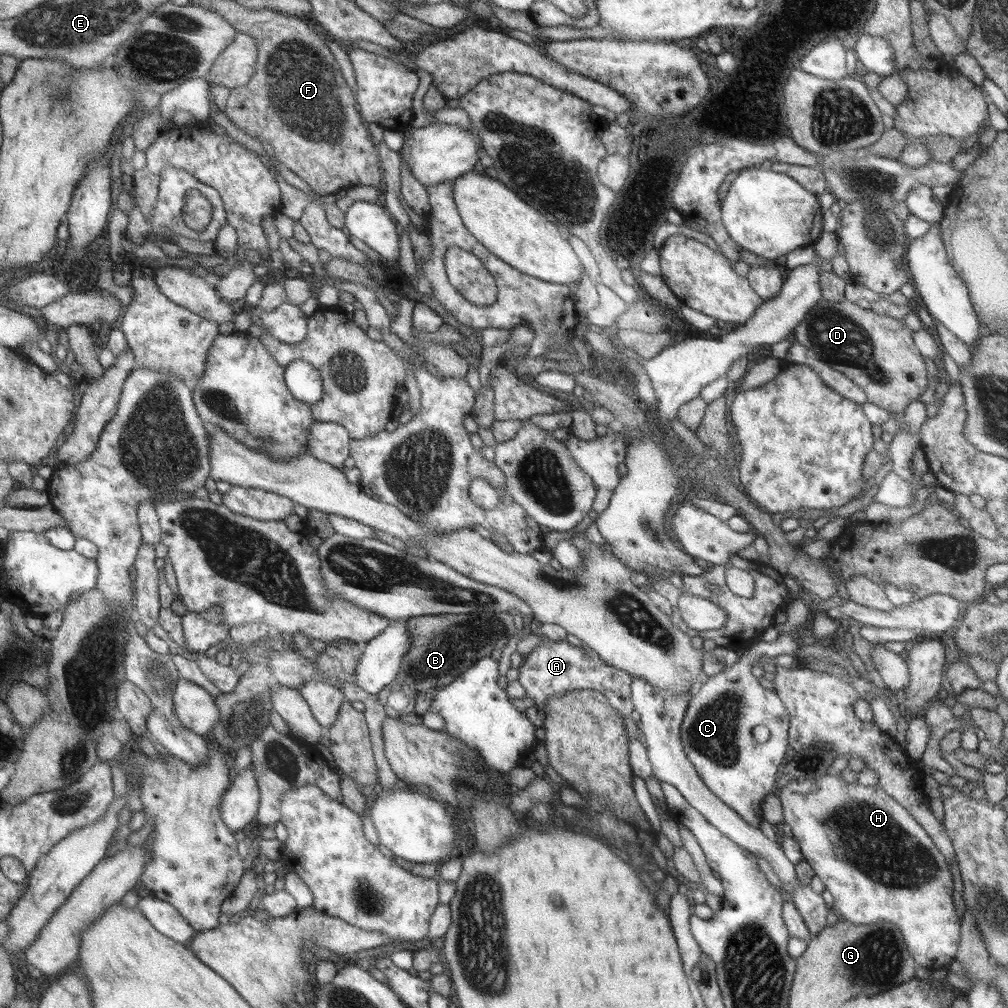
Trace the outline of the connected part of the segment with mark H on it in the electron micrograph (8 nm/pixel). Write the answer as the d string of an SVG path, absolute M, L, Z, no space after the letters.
M826 774L822 778L794 780L790 784L782 785L776 795L780 799L782 806L783 823L790 826L792 836L797 840L805 862L814 869L815 876L821 878L825 887L831 892L834 900L833 910L839 919L848 920L852 924L876 924L880 921L894 924L903 934L907 947L918 966L924 966L929 970L948 967L956 960L961 937L961 920L956 914L954 898L952 897L952 894L954 894L954 880L952 879L952 873L950 873L950 864L944 858L940 849L936 848L932 836L907 812L906 808L903 808L884 791L870 786L862 786L858 782L847 784L840 775L829 776Z

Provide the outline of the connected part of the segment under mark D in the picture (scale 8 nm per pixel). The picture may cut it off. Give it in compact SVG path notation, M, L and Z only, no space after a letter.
M846 299L840 302L820 300L794 328L798 343L813 350L820 360L858 385L866 393L868 402L892 414L904 412L928 386L924 358L920 356L913 336L914 331L902 320L862 310Z

